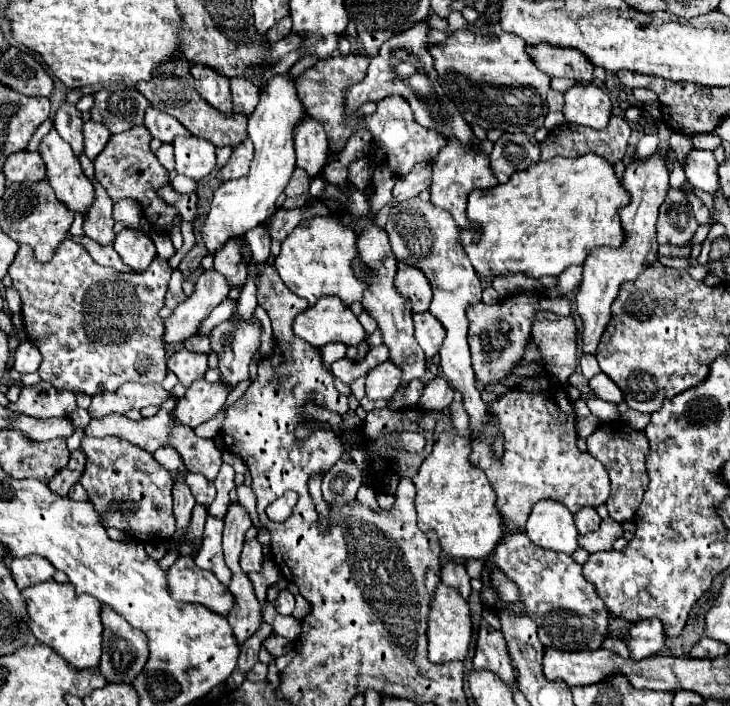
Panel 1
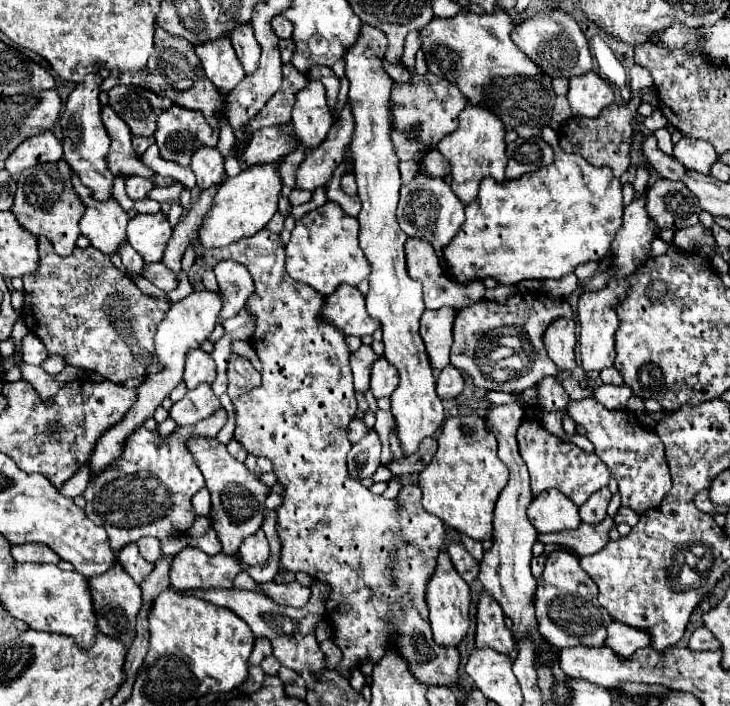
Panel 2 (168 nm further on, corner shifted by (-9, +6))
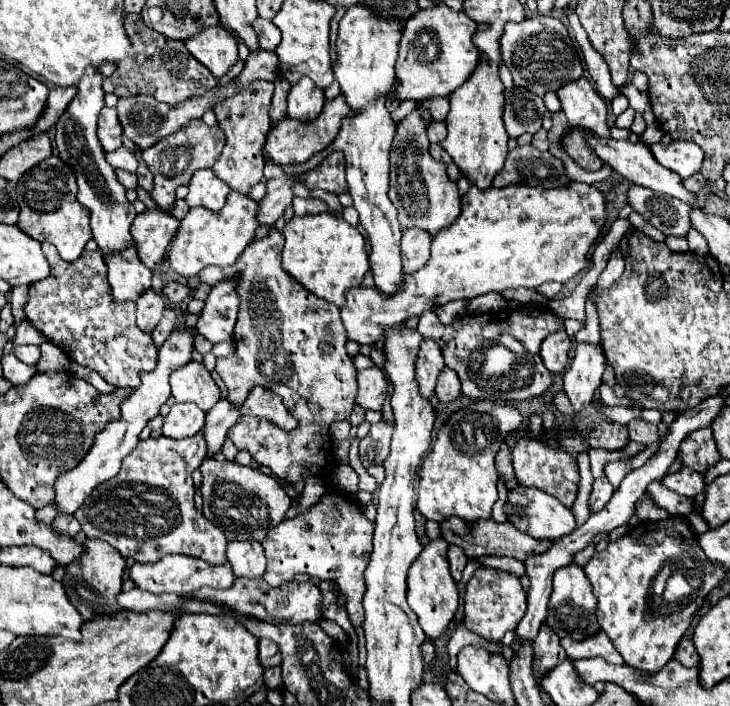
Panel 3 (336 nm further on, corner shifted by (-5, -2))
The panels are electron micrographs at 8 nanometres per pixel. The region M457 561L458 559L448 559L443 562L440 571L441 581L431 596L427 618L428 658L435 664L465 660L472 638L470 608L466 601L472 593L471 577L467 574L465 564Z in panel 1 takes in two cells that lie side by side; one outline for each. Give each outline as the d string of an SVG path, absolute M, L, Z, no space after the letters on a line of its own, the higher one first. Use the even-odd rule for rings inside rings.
M448 559L446 562L443 562L440 571L440 582L457 589L461 596L468 599L472 593L471 577L467 574L465 564L457 561L458 559Z
M438 582L437 588L431 596L427 618L428 658L430 662L443 664L465 660L472 638L470 608L467 603L465 597L461 596L457 589L451 588L443 582Z

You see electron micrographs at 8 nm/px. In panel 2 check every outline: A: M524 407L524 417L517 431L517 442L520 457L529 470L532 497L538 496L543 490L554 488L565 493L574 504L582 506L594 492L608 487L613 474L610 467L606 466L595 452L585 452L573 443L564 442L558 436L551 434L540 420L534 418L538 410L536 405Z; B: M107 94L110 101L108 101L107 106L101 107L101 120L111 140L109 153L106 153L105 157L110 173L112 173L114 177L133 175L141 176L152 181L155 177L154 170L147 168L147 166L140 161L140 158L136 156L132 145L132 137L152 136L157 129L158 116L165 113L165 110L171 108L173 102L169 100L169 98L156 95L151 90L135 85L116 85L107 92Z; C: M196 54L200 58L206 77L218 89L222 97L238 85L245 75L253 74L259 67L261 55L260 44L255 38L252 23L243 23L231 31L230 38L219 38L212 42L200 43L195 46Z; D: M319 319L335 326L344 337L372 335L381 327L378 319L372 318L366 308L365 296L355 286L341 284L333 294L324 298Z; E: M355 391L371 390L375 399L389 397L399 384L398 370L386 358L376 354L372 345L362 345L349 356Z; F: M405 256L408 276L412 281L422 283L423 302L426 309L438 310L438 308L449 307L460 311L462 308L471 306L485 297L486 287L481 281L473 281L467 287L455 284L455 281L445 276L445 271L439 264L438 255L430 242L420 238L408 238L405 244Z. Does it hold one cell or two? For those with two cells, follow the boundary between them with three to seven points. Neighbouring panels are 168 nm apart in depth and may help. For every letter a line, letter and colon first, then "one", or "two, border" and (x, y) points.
A: one
B: two, border (107, 106), (129, 127), (133, 135)
C: two, border (229, 38), (230, 45), (245, 74)
D: one
E: two, border (381, 357), (371, 366), (369, 388)
F: one

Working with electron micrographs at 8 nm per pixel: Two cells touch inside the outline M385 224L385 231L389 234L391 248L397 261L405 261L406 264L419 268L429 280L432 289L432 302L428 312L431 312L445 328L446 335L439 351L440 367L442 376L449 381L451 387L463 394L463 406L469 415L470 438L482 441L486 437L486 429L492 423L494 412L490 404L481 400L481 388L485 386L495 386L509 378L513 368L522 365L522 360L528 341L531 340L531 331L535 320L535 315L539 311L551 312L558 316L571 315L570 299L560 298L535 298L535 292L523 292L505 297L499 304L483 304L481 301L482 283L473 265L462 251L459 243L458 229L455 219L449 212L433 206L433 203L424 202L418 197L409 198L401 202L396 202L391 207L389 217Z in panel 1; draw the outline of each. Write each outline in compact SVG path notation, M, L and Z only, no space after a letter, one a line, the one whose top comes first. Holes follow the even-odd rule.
M418 197L396 202L391 207L385 224L389 234L391 248L397 261L419 268L429 280L432 289L431 312L445 328L446 335L439 351L442 376L449 381L451 387L463 394L463 406L469 415L470 438L482 441L486 437L486 429L492 423L494 412L490 404L481 400L481 388L477 387L473 373L468 343L468 320L466 311L481 301L482 283L473 265L462 251L459 243L458 229L455 219L449 212L424 202Z
M534 293L513 294L506 296L499 304L478 302L467 308L468 343L477 387L485 388L500 384L511 376L513 368L522 365L522 356L528 347L528 341L531 340L535 315L539 311L551 312L562 317L571 315L569 298L535 298Z

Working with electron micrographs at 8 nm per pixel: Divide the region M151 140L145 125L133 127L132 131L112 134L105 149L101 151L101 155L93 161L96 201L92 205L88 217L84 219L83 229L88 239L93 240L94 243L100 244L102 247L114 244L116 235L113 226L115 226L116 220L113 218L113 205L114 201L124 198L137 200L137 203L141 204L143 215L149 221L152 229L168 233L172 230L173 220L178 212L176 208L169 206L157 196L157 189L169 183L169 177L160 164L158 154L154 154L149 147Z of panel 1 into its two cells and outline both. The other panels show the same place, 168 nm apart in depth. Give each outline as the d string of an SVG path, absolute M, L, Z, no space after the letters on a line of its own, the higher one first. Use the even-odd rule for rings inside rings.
M145 125L133 127L132 131L112 134L101 155L93 161L95 179L102 188L105 188L111 200L119 201L124 198L137 200L152 229L169 233L178 212L176 208L169 206L157 196L157 189L169 183L169 177L160 164L158 154L154 154L149 147L151 140Z
M95 180L93 183L96 201L92 205L88 217L84 219L83 229L88 239L106 247L113 245L116 237L113 230L113 226L116 224L116 220L113 218L114 200L109 198L99 181Z

